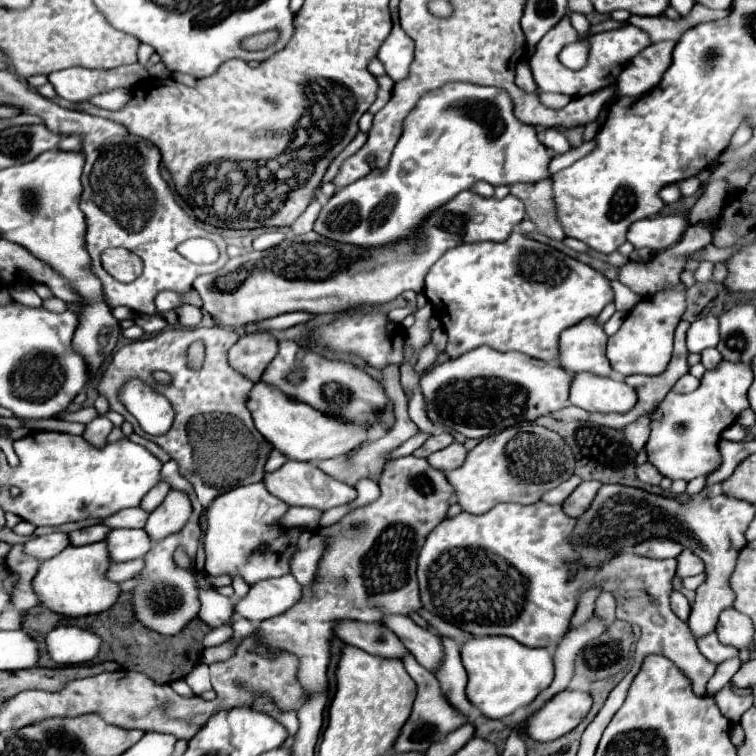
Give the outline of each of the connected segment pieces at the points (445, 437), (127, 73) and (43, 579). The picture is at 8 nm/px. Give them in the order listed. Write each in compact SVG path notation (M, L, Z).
M440 432L440 434L432 434L416 452L414 452L414 456L420 456L420 458L428 458L432 452L438 452L438 450L442 450L442 448L446 448L446 446L450 446L454 442L454 438L452 438L452 434L446 434L446 432Z
M142 64L120 66L114 70L88 70L88 68L66 68L52 72L50 82L58 96L70 102L86 102L96 94L114 88L132 88L140 80L148 78L148 70Z
M96 542L88 546L72 546L62 550L58 556L42 562L38 576L34 578L34 590L42 596L42 606L52 612L66 616L86 616L108 610L120 596L120 584L106 578L112 560L106 542Z

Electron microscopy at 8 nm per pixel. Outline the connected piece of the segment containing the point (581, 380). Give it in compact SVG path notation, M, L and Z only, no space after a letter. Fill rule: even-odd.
M578 372L572 376L570 404L590 412L628 412L636 404L636 396L622 380Z

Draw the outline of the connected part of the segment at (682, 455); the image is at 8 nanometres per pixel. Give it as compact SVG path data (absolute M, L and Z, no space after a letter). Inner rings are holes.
M722 360L716 368L706 370L700 386L690 394L670 392L662 404L650 412L650 436L644 446L648 462L658 468L664 478L690 482L698 476L714 472L722 464L718 450L720 434L734 424L738 414L748 408L746 392L752 384L752 366L744 362Z

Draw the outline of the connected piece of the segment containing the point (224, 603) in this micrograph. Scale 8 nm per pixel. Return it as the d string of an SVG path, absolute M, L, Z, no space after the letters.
M200 588L198 592L200 592L200 604L202 604L198 618L204 620L208 626L216 628L232 616L234 604L232 604L230 598L218 594L218 590L214 590L214 588L210 588L210 590Z

